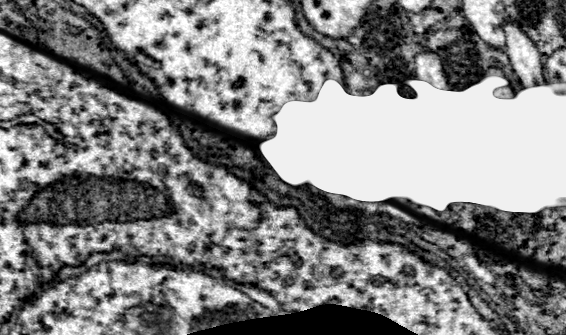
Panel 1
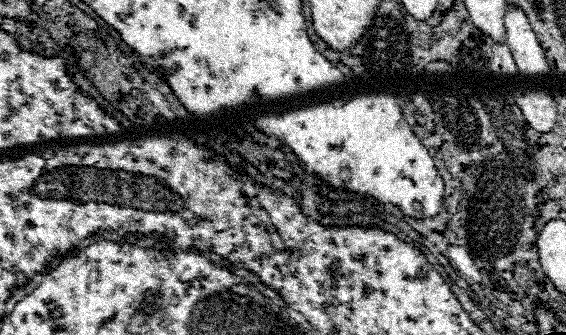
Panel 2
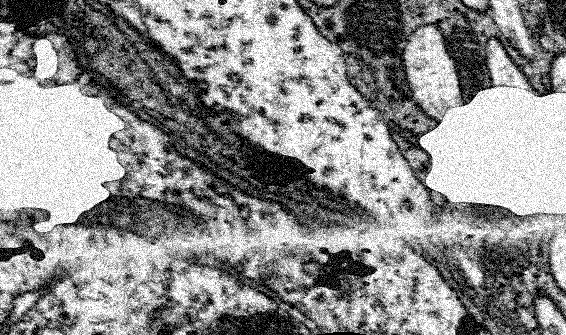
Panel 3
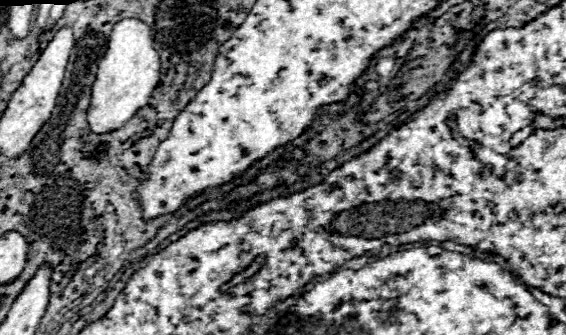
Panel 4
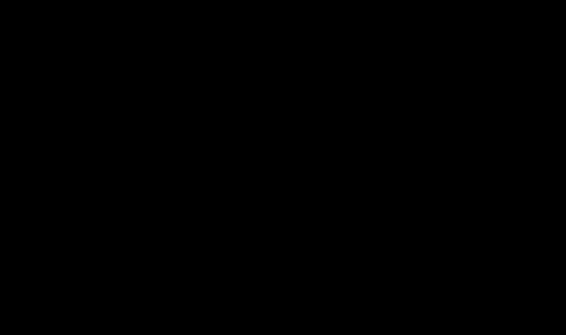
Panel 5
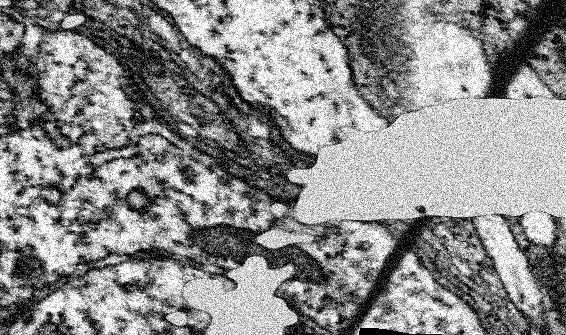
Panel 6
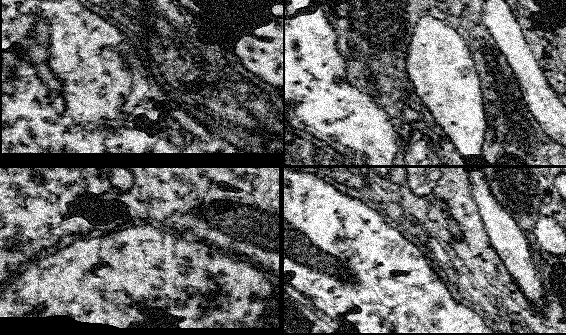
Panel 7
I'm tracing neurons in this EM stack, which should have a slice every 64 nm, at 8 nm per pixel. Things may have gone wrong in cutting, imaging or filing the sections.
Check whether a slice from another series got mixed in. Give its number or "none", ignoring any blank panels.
none

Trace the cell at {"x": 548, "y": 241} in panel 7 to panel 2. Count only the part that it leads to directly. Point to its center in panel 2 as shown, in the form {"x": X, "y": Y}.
{"x": 564, "y": 256}

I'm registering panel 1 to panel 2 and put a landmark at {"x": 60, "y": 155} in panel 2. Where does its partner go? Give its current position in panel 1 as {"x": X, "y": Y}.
{"x": 69, "y": 163}

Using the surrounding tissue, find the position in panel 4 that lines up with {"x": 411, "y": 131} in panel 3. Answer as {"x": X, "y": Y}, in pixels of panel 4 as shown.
{"x": 145, "y": 130}

